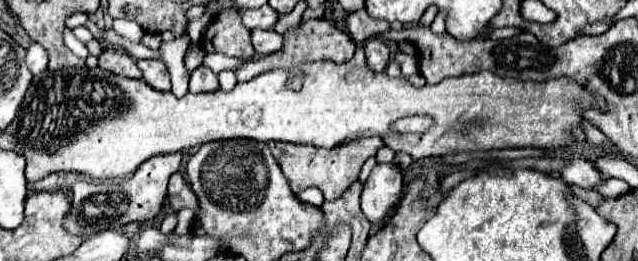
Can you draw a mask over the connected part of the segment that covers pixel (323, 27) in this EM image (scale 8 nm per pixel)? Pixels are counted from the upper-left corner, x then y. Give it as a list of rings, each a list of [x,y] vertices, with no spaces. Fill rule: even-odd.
[[[310,19],[310,21],[302,21],[296,29],[288,29],[284,33],[284,45],[280,51],[272,53],[272,55],[266,55],[266,57],[258,57],[258,59],[250,59],[246,61],[244,65],[240,65],[238,69],[234,69],[234,73],[238,73],[238,81],[248,81],[268,69],[290,69],[298,63],[304,63],[304,61],[318,61],[318,59],[330,59],[334,63],[344,63],[344,61],[350,61],[352,55],[354,55],[354,41],[350,39],[348,33],[336,29],[328,19]]]

